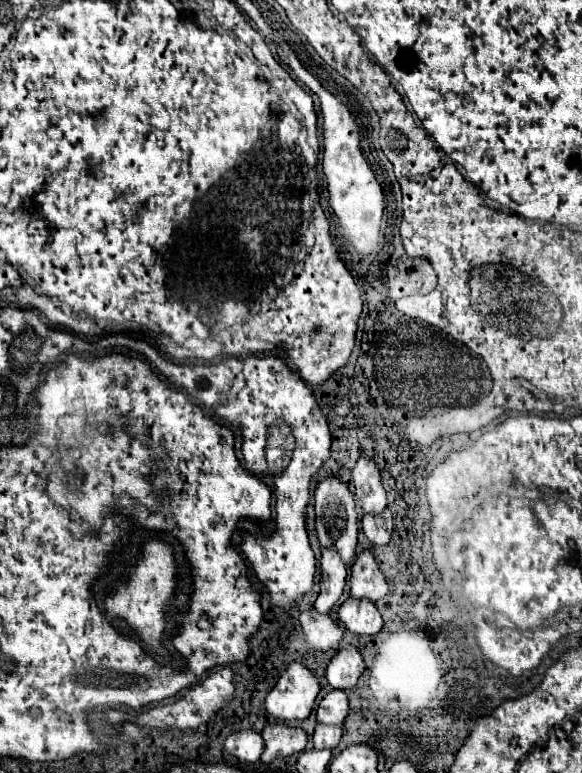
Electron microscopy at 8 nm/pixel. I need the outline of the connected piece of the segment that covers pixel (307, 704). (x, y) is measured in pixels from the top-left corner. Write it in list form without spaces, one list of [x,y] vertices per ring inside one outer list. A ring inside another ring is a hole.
[[[292,662],[266,696],[266,714],[282,724],[302,722],[310,716],[318,692],[320,684],[314,674],[306,666]]]

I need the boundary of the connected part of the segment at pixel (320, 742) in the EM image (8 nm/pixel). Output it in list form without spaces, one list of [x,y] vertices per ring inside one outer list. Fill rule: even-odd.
[[[316,726],[312,736],[312,746],[316,750],[322,750],[322,748],[334,750],[340,742],[340,736],[342,736],[342,728],[338,726]]]

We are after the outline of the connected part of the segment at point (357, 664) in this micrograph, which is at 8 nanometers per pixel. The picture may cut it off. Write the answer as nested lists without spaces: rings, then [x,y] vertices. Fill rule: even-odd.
[[[346,646],[338,650],[338,654],[330,660],[326,668],[326,682],[330,684],[332,690],[352,690],[358,682],[358,678],[364,672],[364,662],[362,656],[358,654],[356,648]]]

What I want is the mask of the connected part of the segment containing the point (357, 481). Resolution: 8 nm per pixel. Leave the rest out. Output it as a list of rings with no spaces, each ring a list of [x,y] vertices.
[[[360,454],[358,464],[352,470],[354,486],[356,486],[356,502],[366,514],[378,514],[386,508],[386,492],[380,482],[378,466],[366,456]]]

